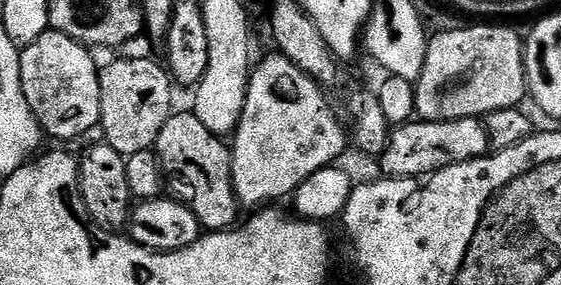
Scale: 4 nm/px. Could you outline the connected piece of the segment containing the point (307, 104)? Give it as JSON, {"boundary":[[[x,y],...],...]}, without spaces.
{"boundary":[[[272,53],[261,64],[252,68],[247,97],[243,113],[237,122],[237,129],[231,136],[231,154],[233,157],[233,191],[242,208],[261,209],[272,204],[273,199],[292,196],[298,185],[307,181],[311,173],[319,169],[332,167],[351,143],[344,122],[337,120],[331,104],[325,100],[326,92],[320,83],[316,83],[307,73],[303,73],[287,56]]]}

